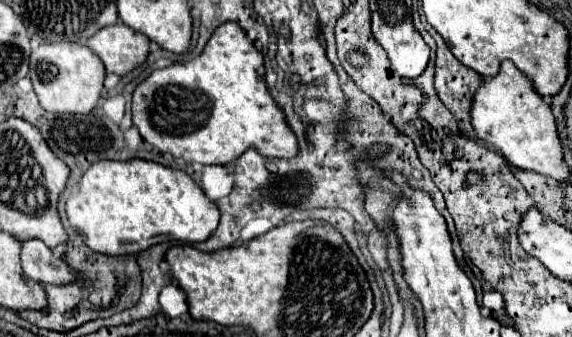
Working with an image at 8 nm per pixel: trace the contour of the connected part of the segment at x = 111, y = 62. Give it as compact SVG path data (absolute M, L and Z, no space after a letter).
M123 22L99 30L91 40L87 40L87 46L103 60L107 72L119 76L129 74L149 56L149 38L133 32Z

